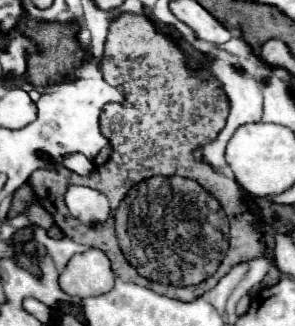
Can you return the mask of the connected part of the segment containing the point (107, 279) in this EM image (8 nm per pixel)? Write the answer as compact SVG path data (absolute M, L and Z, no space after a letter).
M96 248L72 256L62 270L58 284L66 294L78 298L110 292L110 288L114 286L114 274L110 270L108 256Z

